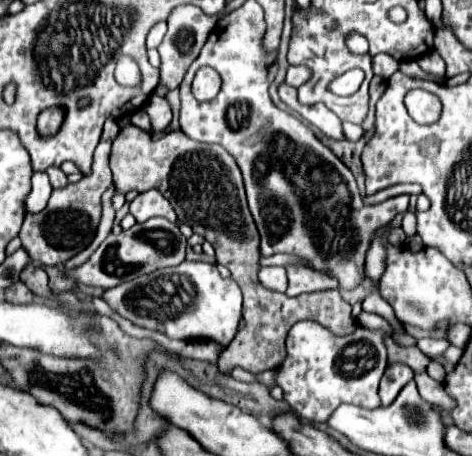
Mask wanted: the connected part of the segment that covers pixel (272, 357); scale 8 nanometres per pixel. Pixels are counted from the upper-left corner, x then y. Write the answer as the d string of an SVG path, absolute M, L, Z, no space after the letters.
M129 125L123 127L113 141L111 171L119 193L127 193L131 189L141 193L157 187L173 205L179 223L191 225L195 233L213 243L217 263L225 265L241 287L243 319L247 325L219 355L217 369L221 375L231 375L235 367L243 367L249 373L263 373L265 369L281 365L287 355L287 333L297 321L317 321L335 335L349 335L353 329L357 329L357 323L351 319L351 305L343 301L337 289L287 297L285 293L267 291L259 283L259 233L247 209L241 169L221 145L197 143L185 137L183 131L169 131L161 139L151 139L151 135L143 129Z

